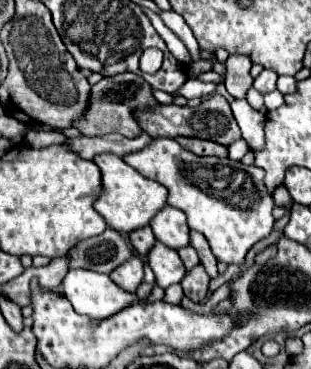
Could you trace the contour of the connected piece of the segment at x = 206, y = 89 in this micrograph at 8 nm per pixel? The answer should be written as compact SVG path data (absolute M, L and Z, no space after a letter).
M188 79L184 83L184 87L180 87L176 93L172 93L172 97L186 97L186 99L194 99L194 97L206 97L206 95L212 95L216 89L214 83L204 83L200 79Z

